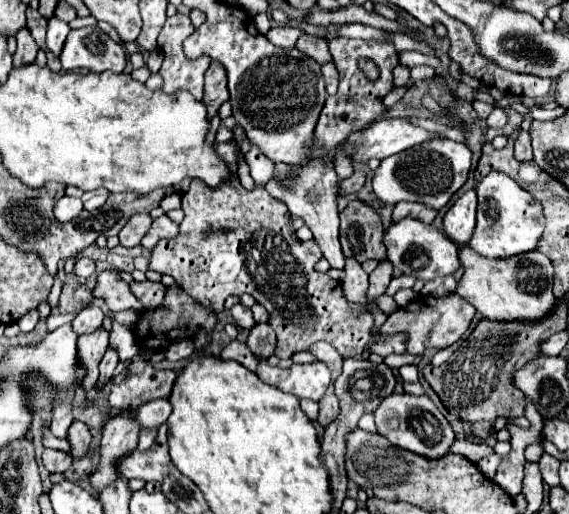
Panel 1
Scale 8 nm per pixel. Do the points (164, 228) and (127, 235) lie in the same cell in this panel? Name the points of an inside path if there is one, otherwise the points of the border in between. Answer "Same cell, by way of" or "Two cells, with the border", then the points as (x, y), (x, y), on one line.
Two cells, with the border (141, 245), (142, 239), (150, 230), (153, 220)

